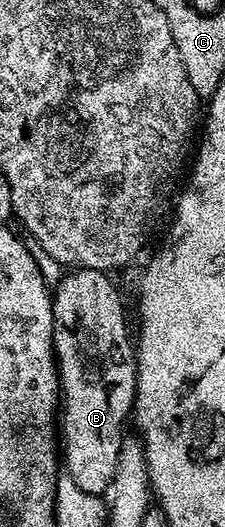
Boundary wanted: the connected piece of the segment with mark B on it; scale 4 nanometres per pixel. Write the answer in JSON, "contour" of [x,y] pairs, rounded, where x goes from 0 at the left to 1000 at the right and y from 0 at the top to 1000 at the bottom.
{"contour":[[[311,510],[276,518],[236,565],[236,645],[262,715],[280,727],[280,801],[289,793],[298,827],[280,873],[298,877],[302,905],[333,911],[333,918],[369,932],[436,941],[480,932],[484,915],[520,894],[529,850],[560,822],[556,799],[578,799],[596,751],[609,748],[600,653],[578,626],[564,626],[551,577],[480,573],[480,565],[520,558],[484,528],[498,526],[458,512]]]}

